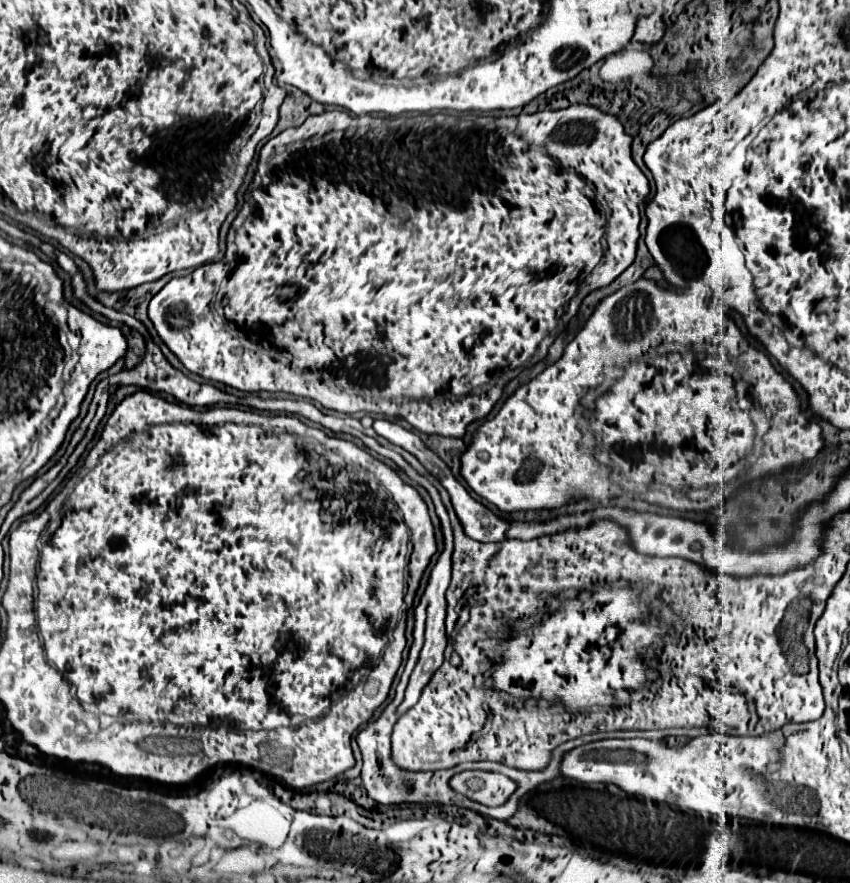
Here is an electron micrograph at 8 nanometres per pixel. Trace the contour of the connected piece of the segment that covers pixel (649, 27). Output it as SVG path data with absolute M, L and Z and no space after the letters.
M657 8L649 18L643 18L641 22L637 22L637 30L635 30L635 40L641 44L657 44L665 34L665 24L661 18L661 8Z

